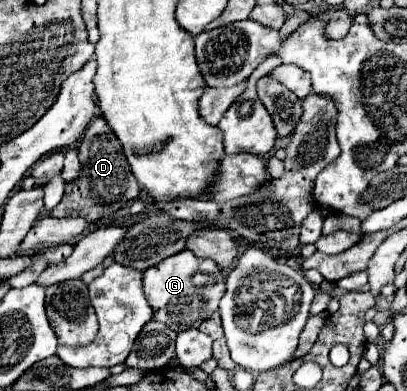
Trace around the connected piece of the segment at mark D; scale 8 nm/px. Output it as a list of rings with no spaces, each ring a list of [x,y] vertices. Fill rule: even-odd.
[[[96,118],[88,128],[86,134],[82,138],[82,144],[78,148],[80,154],[80,176],[70,184],[66,184],[66,192],[64,198],[60,200],[60,204],[50,212],[54,218],[74,218],[80,216],[84,218],[88,224],[94,224],[102,218],[112,216],[114,212],[118,212],[118,208],[106,208],[108,204],[114,202],[130,202],[134,198],[138,198],[140,194],[140,184],[136,182],[128,160],[124,156],[124,150],[120,146],[120,142],[116,140],[116,136],[112,134],[110,126],[102,120]]]

